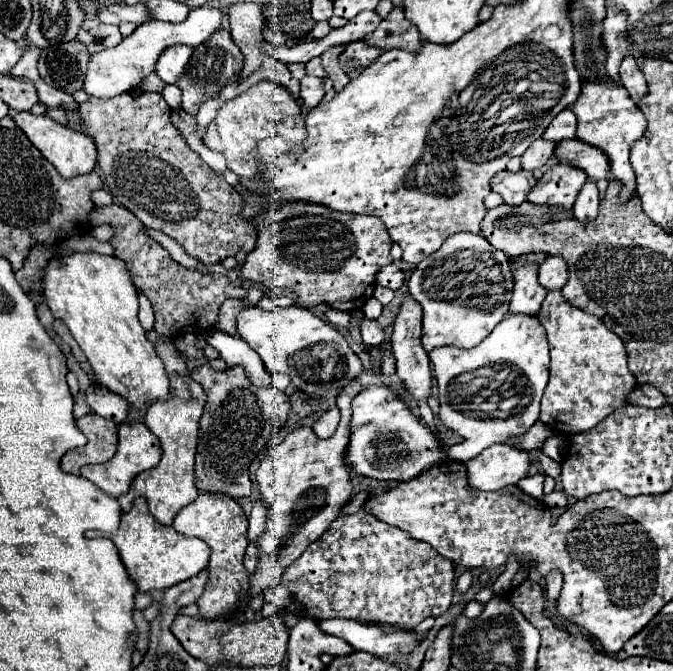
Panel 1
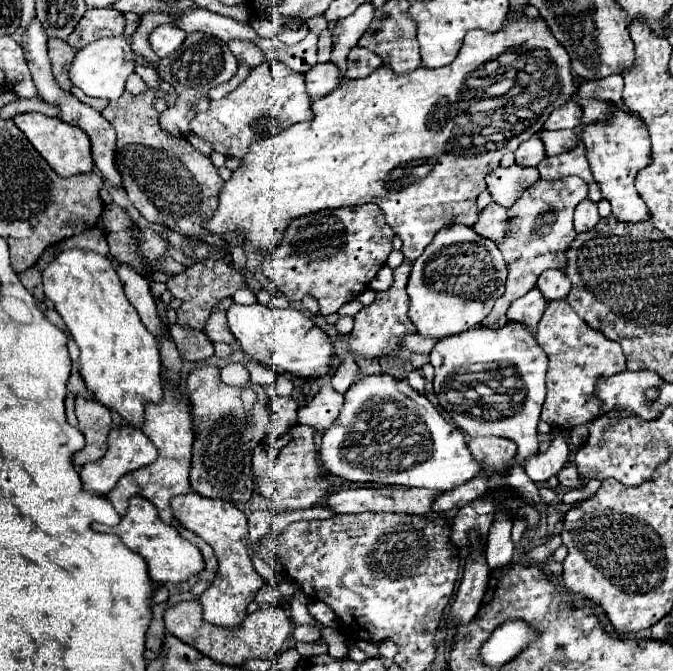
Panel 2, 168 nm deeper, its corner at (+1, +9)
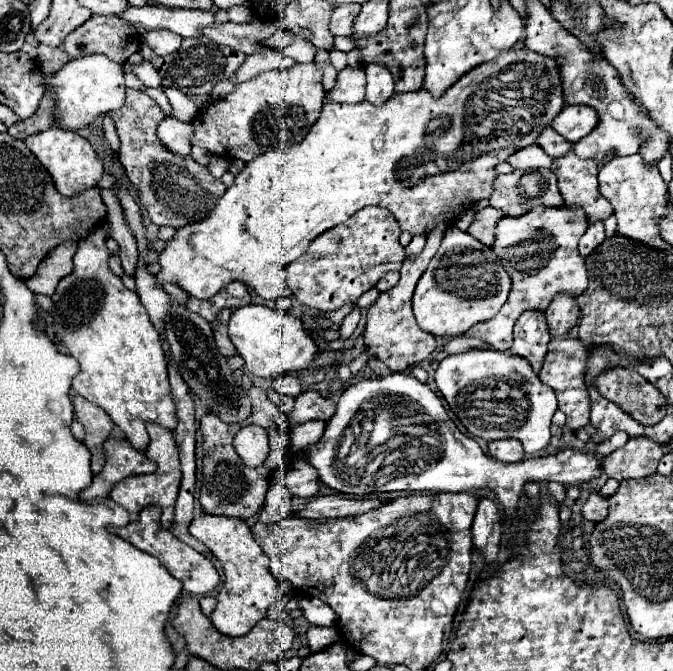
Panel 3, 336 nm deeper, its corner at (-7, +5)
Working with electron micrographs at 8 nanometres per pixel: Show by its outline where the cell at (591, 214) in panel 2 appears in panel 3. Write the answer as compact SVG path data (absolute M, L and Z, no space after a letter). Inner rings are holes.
M602 222L590 224L588 230L586 230L586 234L580 240L580 256L588 258L594 252L594 248L598 248L600 242L604 242L604 238L606 238L604 236L604 224Z

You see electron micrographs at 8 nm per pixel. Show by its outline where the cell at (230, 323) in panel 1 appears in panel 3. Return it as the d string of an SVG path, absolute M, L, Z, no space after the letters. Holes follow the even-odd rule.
M214 324L214 340L216 340L216 346L218 346L218 350L222 352L222 356L230 358L230 356L236 354L236 348L234 348L234 344L230 342L224 324Z

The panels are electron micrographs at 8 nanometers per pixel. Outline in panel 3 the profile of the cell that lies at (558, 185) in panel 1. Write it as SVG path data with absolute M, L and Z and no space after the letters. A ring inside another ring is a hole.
M568 206L534 208L532 212L518 218L504 216L496 224L496 240L492 244L492 250L504 264L504 270L512 280L512 290L494 320L474 324L466 332L466 336L480 338L496 350L508 350L512 346L512 328L524 310L546 312L556 294L580 296L580 292L584 292L584 288L588 286L586 266L578 252L578 242L580 236L584 236L584 228L588 228L584 212L580 212L580 208Z

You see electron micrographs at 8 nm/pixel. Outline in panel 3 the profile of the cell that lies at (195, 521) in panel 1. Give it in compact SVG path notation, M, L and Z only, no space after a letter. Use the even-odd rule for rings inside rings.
M202 514L190 524L188 532L196 540L200 540L220 560L224 568L224 588L216 596L218 604L210 616L210 622L216 626L218 632L232 638L248 634L260 622L260 618L266 618L268 608L282 596L278 580L270 572L268 556L256 544L244 520Z

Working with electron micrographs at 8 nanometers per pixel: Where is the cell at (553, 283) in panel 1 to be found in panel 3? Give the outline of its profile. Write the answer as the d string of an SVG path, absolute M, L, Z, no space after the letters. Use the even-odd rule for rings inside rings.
M558 294L546 312L546 320L548 320L548 330L550 336L560 338L564 334L568 334L576 324L578 324L578 306L576 306L576 298L568 296L568 294Z

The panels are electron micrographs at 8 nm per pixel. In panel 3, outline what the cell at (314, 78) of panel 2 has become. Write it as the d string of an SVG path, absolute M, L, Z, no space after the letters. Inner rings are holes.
M360 66L356 68L344 68L338 74L338 82L332 92L328 92L328 98L332 102L342 102L342 104L358 104L364 100L366 94L366 76Z

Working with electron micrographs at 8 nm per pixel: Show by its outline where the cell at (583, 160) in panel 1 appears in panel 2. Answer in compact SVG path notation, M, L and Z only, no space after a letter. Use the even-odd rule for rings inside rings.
M540 130L538 134L540 134L542 142L544 142L544 148L546 148L548 156L564 154L566 150L572 150L578 144L578 136L572 130L554 130L554 132Z

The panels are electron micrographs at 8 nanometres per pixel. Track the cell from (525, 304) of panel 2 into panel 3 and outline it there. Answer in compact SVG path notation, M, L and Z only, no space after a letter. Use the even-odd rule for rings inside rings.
M524 312L514 326L514 344L508 350L512 356L520 356L532 364L532 370L538 374L548 352L548 326L542 312Z

